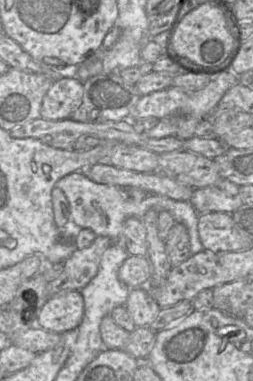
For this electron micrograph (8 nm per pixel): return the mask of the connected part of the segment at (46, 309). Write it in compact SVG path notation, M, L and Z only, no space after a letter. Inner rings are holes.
M60 291L49 297L40 314L37 325L50 332L63 334L74 331L84 316L84 300L80 291Z

